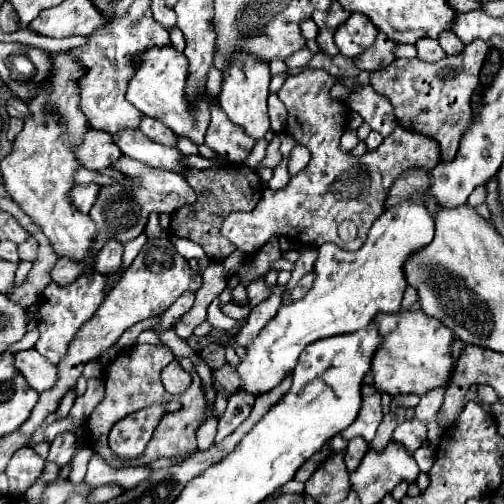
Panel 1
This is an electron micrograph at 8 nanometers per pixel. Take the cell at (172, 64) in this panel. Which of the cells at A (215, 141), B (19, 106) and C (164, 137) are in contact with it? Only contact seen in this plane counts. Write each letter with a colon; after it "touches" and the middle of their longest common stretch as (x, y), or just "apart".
A: touches (209, 121)
B: apart
C: touches (162, 123)

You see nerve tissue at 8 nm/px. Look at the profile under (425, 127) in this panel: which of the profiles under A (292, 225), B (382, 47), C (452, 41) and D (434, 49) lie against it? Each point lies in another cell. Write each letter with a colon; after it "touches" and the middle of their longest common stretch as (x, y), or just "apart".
A: touches (424, 134)
B: touches (384, 66)
C: touches (457, 54)
D: touches (430, 62)

